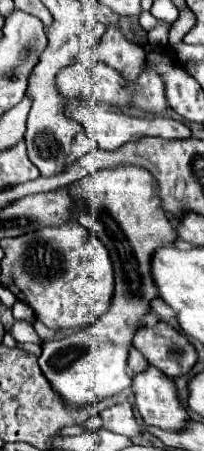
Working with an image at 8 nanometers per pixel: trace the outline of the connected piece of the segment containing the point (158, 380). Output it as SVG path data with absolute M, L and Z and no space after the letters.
M148 365L144 371L132 375L132 389L136 407L146 425L156 425L170 431L180 431L186 423L186 411L178 401L174 383Z

